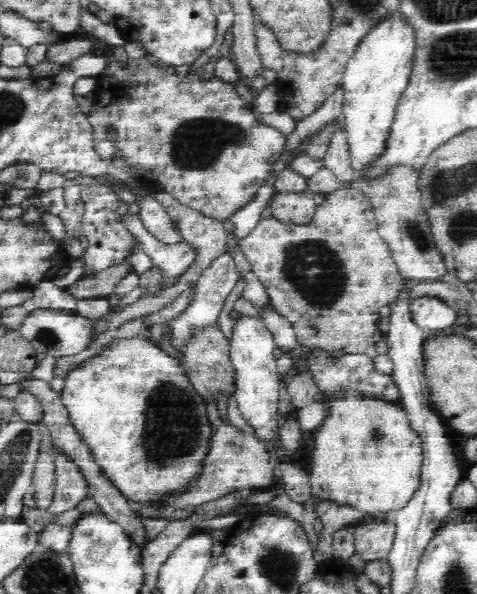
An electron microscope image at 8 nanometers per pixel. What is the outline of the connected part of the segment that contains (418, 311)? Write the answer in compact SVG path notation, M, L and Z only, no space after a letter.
M422 296L409 302L411 322L423 332L444 330L453 326L458 318L456 311L446 306L441 300Z

